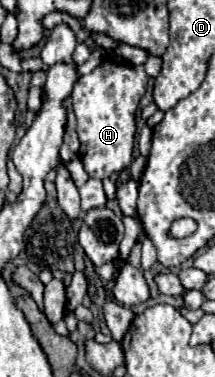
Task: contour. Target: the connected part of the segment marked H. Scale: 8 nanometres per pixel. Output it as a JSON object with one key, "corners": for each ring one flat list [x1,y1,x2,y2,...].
{"corners":[[104,58,98,68,94,68,86,76,80,76,80,80,76,82,72,90,72,104,74,104,74,114,78,120,78,126,76,126,78,140,80,140,78,156,90,178,104,180,104,178,110,178,112,174,122,174,130,166,134,140,136,140,136,110,138,110,140,98,146,92,146,86,148,86,148,74,144,72,144,66,116,62,114,58]]}

